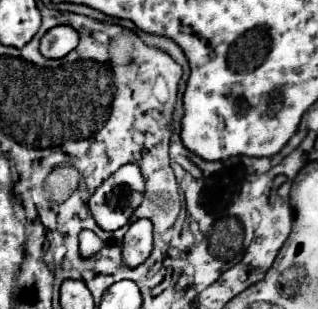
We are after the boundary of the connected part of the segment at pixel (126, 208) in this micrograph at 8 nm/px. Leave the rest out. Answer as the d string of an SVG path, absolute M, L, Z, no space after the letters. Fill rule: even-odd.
M125 164L111 174L89 198L89 210L95 222L115 232L129 224L135 208L141 204L145 192L145 180L137 164Z

